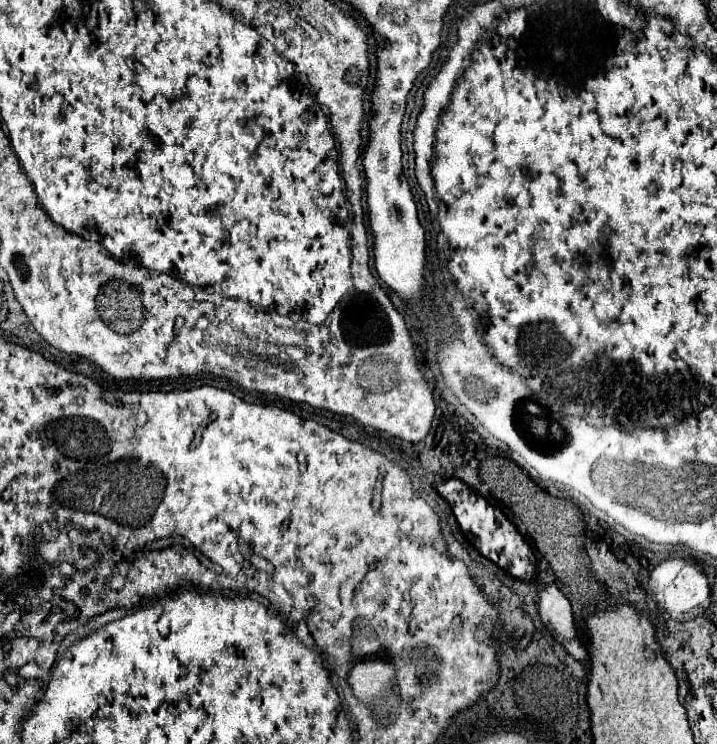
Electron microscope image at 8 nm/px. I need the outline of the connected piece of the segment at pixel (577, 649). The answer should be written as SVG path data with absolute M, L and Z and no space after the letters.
M541 585L537 591L537 611L541 623L553 633L553 637L565 647L565 651L577 659L587 663L587 651L583 643L577 639L577 627L571 613L571 605L567 597L553 585Z

